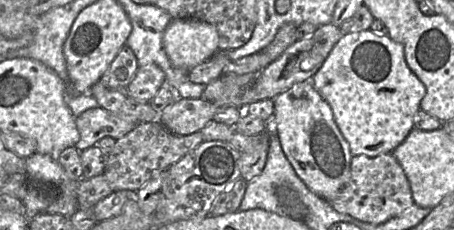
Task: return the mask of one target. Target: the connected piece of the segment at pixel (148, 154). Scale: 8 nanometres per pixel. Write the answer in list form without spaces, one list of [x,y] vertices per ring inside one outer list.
[[[159,120],[138,124],[128,134],[116,140],[114,149],[107,156],[104,173],[91,179],[79,180],[77,185],[79,208],[92,208],[114,191],[137,192],[156,173],[167,170],[202,142],[204,140],[201,131],[187,136],[178,136]]]

